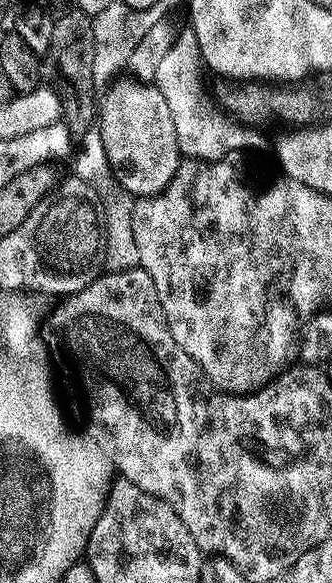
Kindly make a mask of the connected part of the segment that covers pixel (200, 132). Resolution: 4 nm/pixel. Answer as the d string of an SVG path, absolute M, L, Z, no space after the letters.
M180 29L176 33L175 43L169 48L169 52L165 52L165 56L161 56L161 64L157 64L153 75L153 85L162 90L165 104L169 104L169 116L173 116L175 121L180 155L191 160L217 162L220 158L241 152L239 150L243 148L263 147L265 138L255 131L257 129L237 125L224 113L220 103L212 95L212 99L207 95L203 74L205 75L205 63L194 30Z

